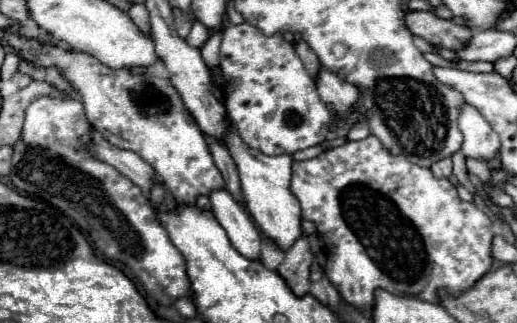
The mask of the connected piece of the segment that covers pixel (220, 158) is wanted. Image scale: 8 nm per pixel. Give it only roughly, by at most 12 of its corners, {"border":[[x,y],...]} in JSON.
{"border":[[207,136],[225,190],[243,204],[237,166],[223,144]]}

